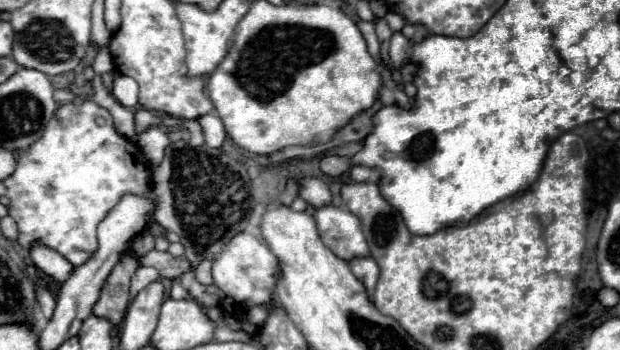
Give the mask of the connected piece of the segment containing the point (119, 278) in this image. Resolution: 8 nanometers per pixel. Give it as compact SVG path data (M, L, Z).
M130 256L120 258L120 262L114 266L114 270L110 272L110 276L104 282L98 302L94 304L96 316L108 318L110 322L114 322L114 326L122 322L122 316L130 302L130 294L128 294L130 278L138 266L140 264L136 258L130 258Z

